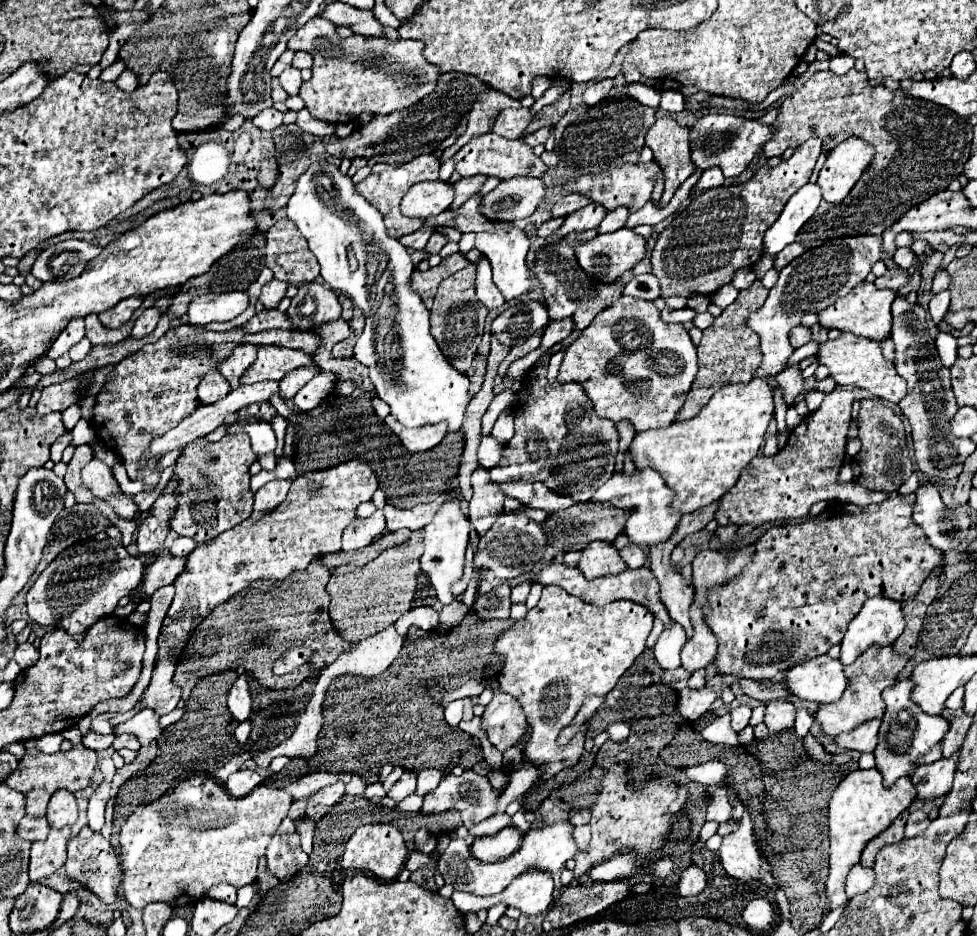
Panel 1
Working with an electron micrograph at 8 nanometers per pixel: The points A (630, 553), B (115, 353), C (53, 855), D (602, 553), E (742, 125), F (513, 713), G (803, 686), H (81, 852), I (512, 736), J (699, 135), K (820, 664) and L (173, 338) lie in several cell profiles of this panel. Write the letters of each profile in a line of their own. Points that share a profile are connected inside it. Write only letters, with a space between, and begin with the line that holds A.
A
B
C
D
E J
F I
G K
H
L

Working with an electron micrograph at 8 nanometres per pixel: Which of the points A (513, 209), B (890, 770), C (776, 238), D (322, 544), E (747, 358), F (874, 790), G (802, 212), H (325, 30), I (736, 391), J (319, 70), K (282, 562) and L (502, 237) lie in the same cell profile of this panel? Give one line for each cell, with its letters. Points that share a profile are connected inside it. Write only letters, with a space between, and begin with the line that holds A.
A
B
C G
D K
E
F
H J
I
L

